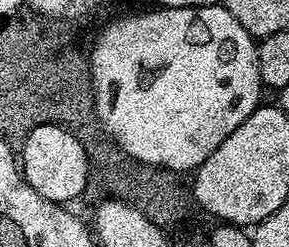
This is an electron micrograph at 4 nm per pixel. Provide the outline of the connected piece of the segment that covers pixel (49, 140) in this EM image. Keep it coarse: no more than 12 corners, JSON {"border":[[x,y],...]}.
{"border":[[56,125],[22,140],[22,175],[40,197],[83,198],[84,145]]}

